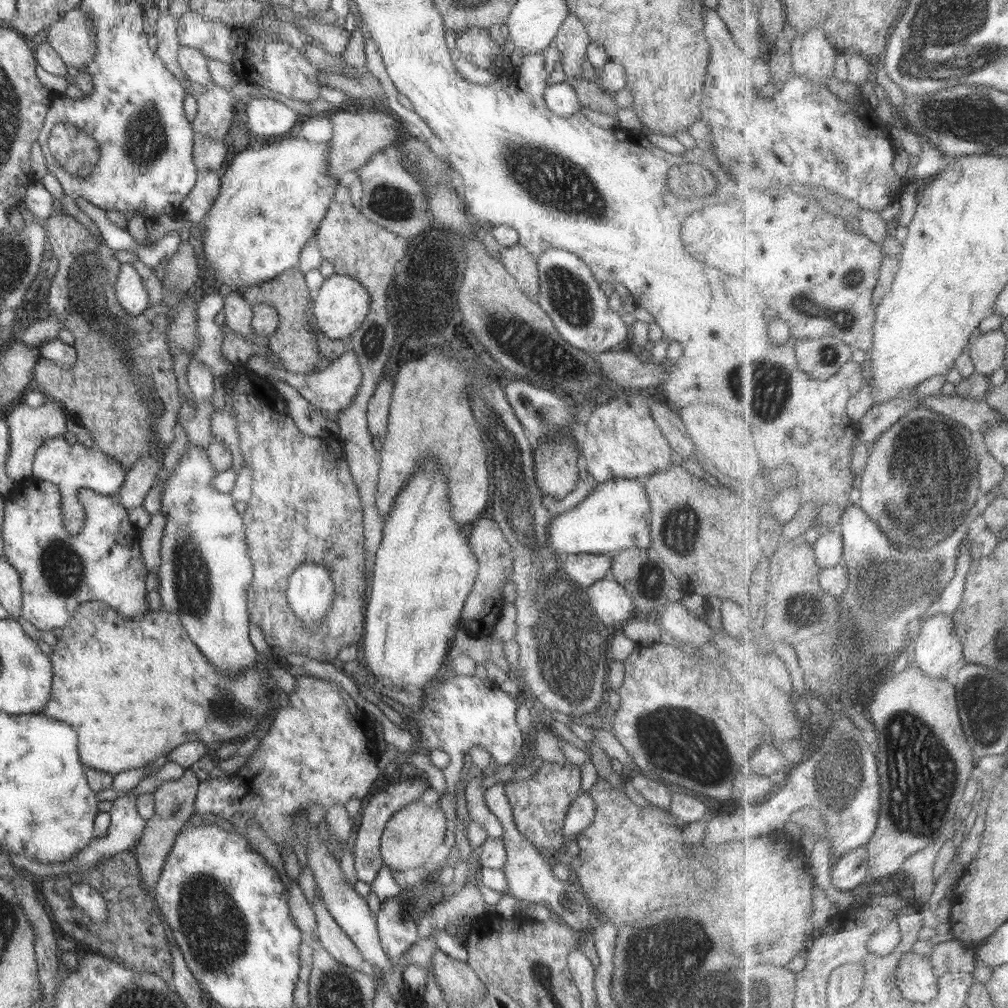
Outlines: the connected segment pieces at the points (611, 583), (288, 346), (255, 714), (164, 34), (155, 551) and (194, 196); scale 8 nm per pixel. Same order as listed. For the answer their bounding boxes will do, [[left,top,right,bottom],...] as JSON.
[[586,578,636,624],[241,267,321,374],[42,601,272,774],[155,11,187,82],[139,510,166,573],[182,168,224,228]]

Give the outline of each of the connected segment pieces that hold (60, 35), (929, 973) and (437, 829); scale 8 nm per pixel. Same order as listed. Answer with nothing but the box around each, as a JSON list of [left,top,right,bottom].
[[47,8,96,70],[897,951,940,1002],[380,798,446,872]]

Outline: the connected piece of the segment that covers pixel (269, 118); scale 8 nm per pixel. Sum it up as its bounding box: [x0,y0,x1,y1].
[245,96,298,138]

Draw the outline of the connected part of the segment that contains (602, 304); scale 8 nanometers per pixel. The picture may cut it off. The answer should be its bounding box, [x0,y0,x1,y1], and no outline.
[536,248,630,355]

